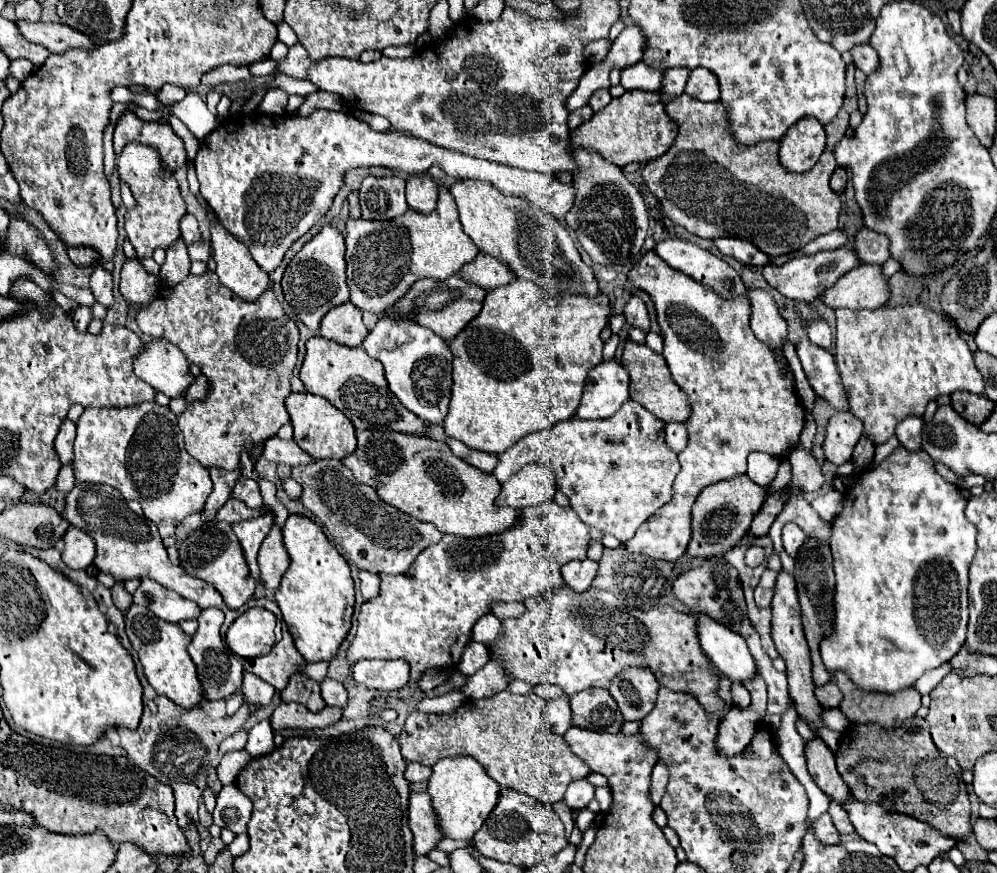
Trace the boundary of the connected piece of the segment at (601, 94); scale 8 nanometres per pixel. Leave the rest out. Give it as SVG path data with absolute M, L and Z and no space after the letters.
M600 88L600 90L596 90L594 94L592 94L592 98L590 98L590 106L592 106L592 110L594 112L598 112L600 108L604 108L608 102L612 100L612 96L610 96L610 90L608 88Z

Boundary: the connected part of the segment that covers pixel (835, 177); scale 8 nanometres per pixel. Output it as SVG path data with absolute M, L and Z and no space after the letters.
M838 168L838 170L832 174L832 178L830 178L830 186L832 186L832 190L834 190L836 194L842 194L842 192L844 192L844 186L846 186L846 172Z

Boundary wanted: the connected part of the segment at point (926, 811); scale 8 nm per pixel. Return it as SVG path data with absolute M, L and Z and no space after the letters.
M914 716L908 724L902 724L892 732L874 724L852 726L840 738L836 766L856 800L914 816L940 830L944 836L958 838L956 842L962 842L962 838L972 834L970 800L962 770L954 758L936 752L926 720Z

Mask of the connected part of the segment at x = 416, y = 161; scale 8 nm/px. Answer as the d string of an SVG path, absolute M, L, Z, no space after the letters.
M316 110L306 118L300 118L300 116L284 116L284 120L278 120L278 118L280 116L266 116L260 112L236 114L220 122L220 126L200 142L200 150L194 158L196 176L200 180L200 194L204 196L208 206L216 212L220 224L242 244L248 246L252 258L264 272L276 270L286 250L330 210L332 200L342 186L344 172L358 166L380 166L380 168L390 168L394 172L404 172L410 176L422 174L430 166L440 166L448 176L456 180L468 180L468 178L486 180L492 186L496 186L502 194L524 198L526 202L556 216L558 220L564 220L564 214L572 208L572 202L574 202L574 188L570 184L562 184L552 174L528 172L520 168L496 164L490 160L464 156L460 152L452 152L452 150L428 144L426 140L412 138L398 132L374 132L364 122L358 122L354 116L348 116L344 112Z

